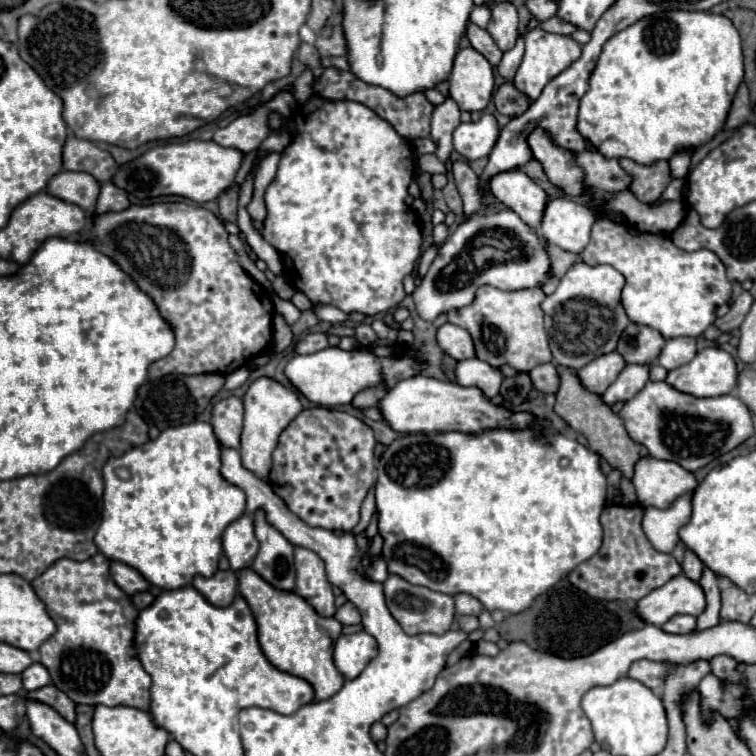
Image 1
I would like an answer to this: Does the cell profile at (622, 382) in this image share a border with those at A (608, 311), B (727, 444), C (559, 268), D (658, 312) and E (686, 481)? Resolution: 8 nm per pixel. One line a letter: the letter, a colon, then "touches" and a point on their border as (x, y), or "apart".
A: apart
B: touches (638, 391)
C: apart
D: apart
E: apart

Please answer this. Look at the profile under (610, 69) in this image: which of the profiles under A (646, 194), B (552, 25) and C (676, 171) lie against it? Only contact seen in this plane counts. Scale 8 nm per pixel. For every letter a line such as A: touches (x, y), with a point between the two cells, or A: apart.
A: touches (642, 163)
B: apart
C: touches (678, 149)

